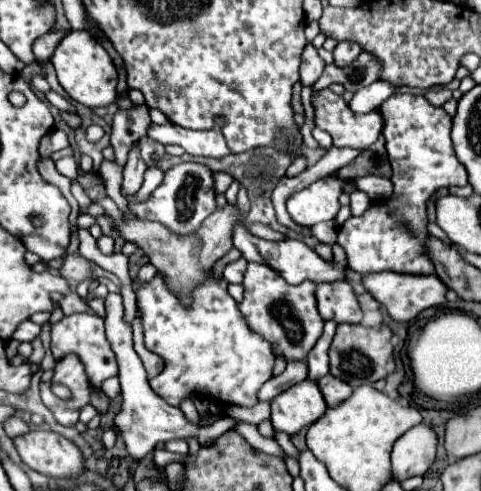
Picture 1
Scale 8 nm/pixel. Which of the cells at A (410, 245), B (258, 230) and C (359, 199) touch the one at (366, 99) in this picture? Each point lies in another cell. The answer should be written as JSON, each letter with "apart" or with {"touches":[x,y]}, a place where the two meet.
{"A":{"touches":[387,98]},"B":"apart","C":"apart"}

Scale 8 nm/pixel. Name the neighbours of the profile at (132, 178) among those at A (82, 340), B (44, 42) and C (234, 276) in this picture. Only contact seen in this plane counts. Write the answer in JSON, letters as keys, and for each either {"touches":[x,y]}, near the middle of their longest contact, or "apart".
{"A":"apart","B":"apart","C":"apart"}

